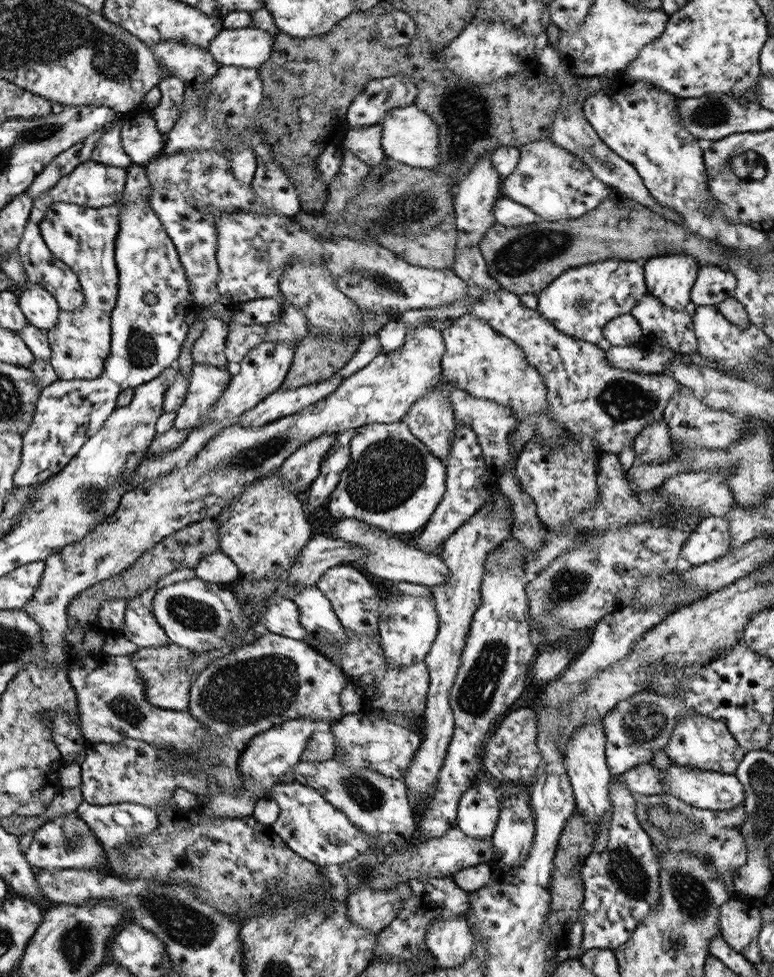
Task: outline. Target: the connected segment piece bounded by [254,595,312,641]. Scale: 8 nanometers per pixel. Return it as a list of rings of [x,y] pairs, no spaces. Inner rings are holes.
[[[272,595],[267,609],[254,613],[262,613],[262,624],[274,634],[287,635],[300,641],[312,637],[300,624],[299,606],[289,598]]]

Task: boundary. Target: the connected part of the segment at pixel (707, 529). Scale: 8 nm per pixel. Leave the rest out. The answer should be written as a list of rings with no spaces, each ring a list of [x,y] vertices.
[[[706,517],[693,530],[683,544],[681,556],[691,565],[707,564],[731,550],[729,522],[727,518]]]

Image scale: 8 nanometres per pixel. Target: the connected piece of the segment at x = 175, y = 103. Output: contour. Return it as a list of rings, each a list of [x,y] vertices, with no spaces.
[[[170,75],[163,78],[157,87],[162,102],[151,111],[158,130],[169,133],[184,110],[185,84],[181,78]]]

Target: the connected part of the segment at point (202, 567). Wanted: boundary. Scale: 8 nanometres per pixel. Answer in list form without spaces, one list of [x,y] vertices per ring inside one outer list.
[[[221,549],[199,561],[195,570],[195,576],[198,578],[223,585],[230,584],[242,576],[240,568],[236,567],[236,563],[229,556],[226,556]]]

